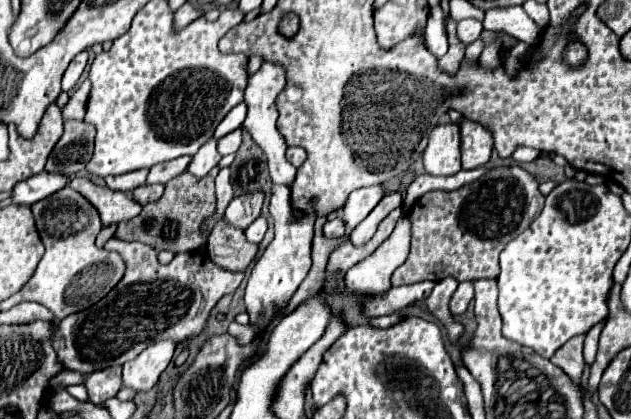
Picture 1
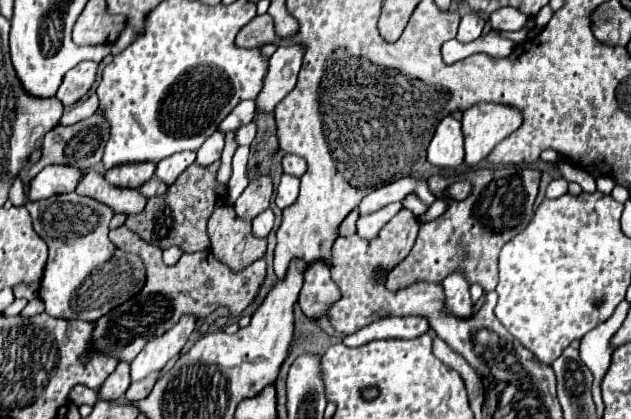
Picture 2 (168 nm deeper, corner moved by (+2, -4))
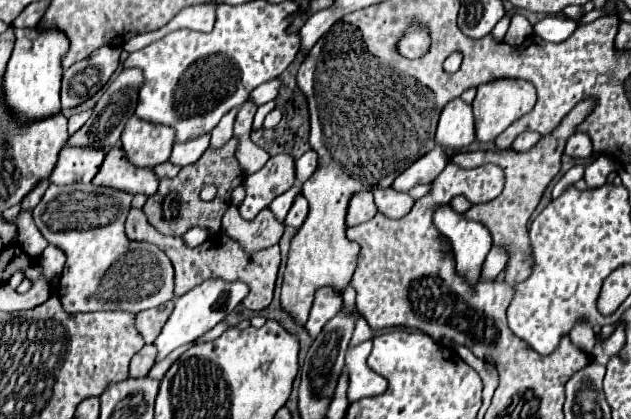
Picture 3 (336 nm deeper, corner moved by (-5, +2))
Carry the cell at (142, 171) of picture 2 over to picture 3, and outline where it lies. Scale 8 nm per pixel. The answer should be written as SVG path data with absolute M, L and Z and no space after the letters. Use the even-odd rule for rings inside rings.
M131 116L121 134L121 142L131 164L153 168L169 160L175 144L175 130L169 126L155 126L153 122L139 122Z

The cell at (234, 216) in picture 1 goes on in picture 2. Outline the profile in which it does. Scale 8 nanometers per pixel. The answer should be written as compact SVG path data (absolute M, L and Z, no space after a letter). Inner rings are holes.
M262 176L258 180L252 180L246 190L240 194L240 198L234 202L236 216L240 220L254 220L260 212L264 212L270 204L272 196L272 180L268 176Z

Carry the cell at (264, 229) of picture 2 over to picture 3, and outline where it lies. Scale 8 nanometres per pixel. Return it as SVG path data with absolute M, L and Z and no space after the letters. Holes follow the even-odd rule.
M299 182L293 186L293 188L289 188L285 194L281 194L281 196L277 196L273 202L271 202L271 212L275 214L275 218L279 218L281 222L285 220L285 216L287 216L287 210L291 208L291 202L295 202L295 198L301 194L301 186L299 186Z

